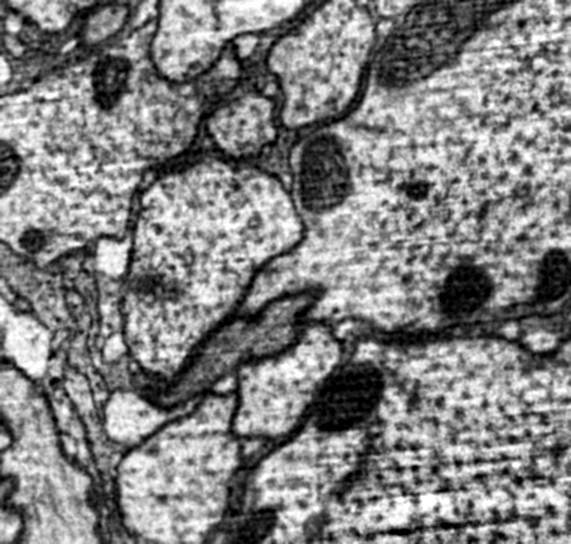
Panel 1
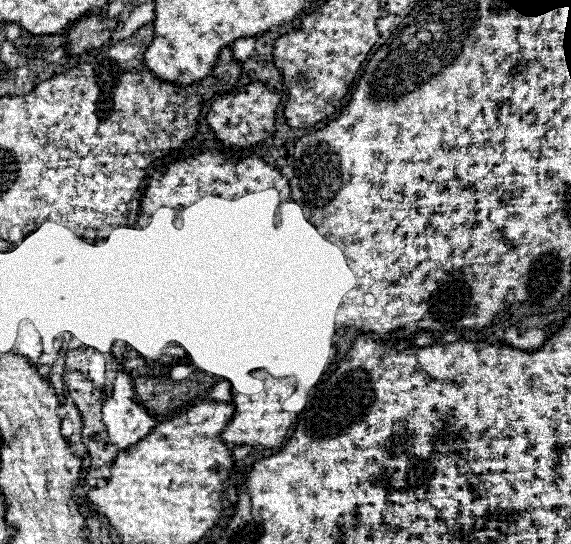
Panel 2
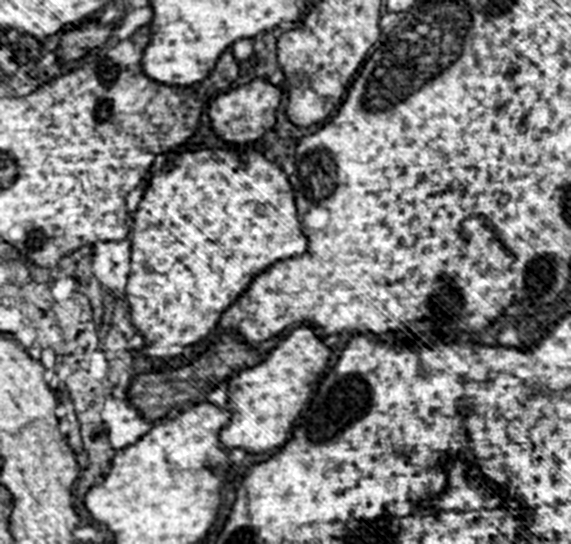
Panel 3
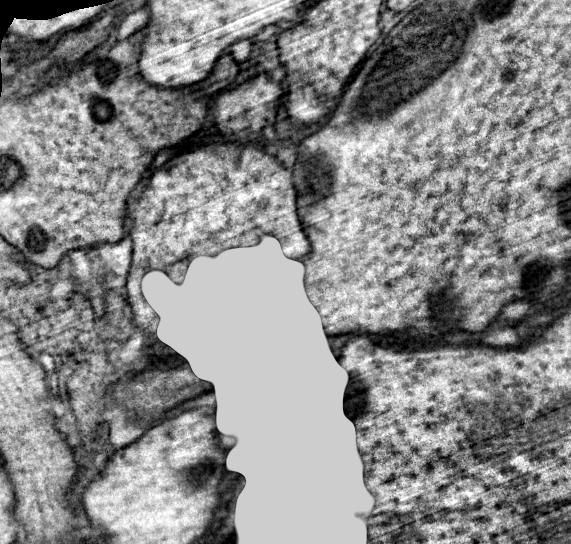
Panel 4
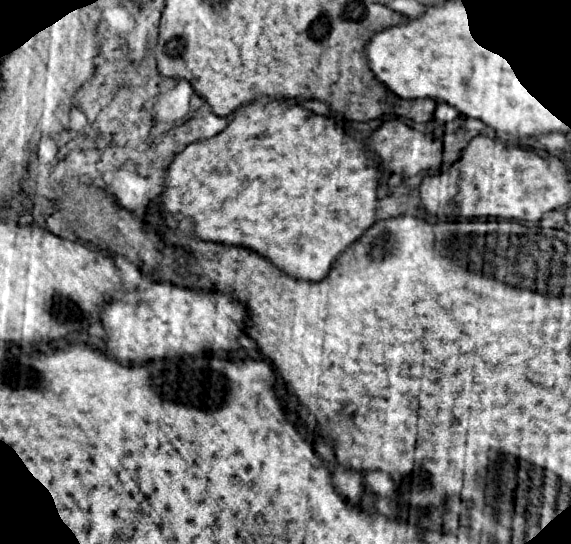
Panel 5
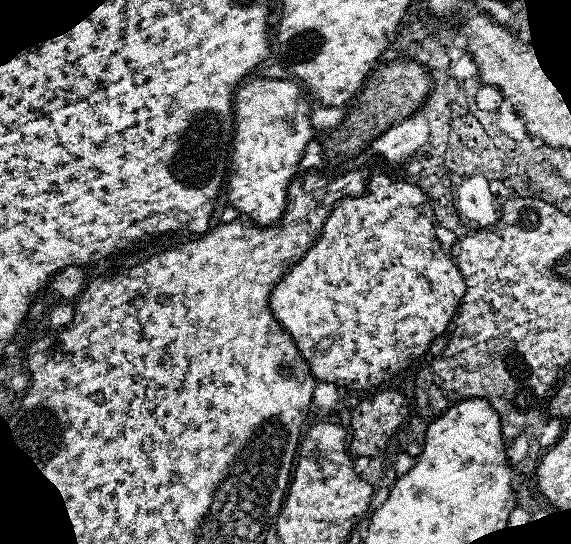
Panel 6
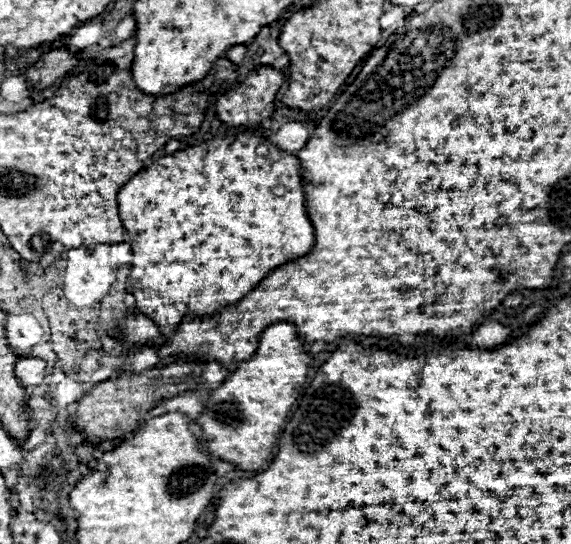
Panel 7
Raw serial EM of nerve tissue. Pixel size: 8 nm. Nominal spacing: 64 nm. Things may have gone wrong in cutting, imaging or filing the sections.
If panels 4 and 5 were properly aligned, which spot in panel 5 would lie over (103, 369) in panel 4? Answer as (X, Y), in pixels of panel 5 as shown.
(104, 173)

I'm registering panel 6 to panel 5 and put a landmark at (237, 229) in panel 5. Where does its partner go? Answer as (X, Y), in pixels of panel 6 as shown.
(339, 235)

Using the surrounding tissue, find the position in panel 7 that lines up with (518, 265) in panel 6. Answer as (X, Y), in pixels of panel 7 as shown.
(64, 200)

